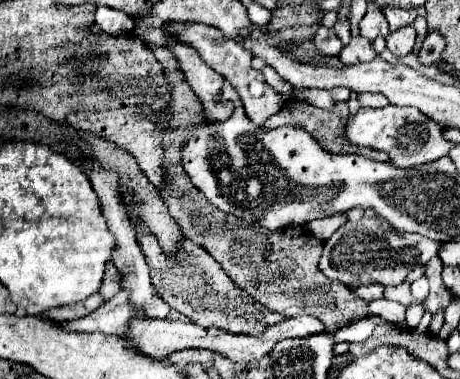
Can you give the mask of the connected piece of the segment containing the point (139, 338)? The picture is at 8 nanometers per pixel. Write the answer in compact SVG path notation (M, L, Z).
M298 315L298 317L290 317L290 319L284 319L282 323L274 325L274 327L268 327L260 337L250 337L250 335L232 335L232 333L226 333L222 329L216 329L216 327L200 327L192 321L184 323L184 321L170 321L170 319L140 319L140 323L132 323L132 327L128 327L128 335L122 335L128 345L132 349L138 349L140 353L152 357L152 359L162 359L166 357L168 353L172 351L182 351L182 349L210 349L234 363L252 363L252 361L258 361L262 359L264 355L268 355L272 351L272 347L282 341L282 339L288 339L288 337L310 337L310 335L318 335L318 333L324 333L326 327L322 321L318 321L316 317L312 315Z

